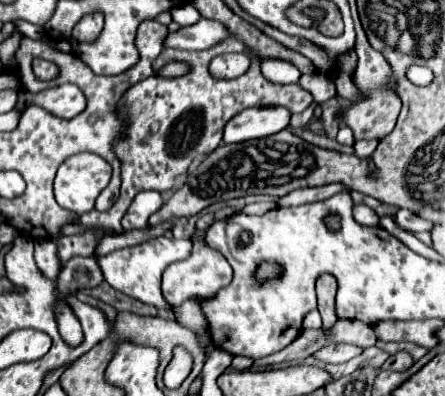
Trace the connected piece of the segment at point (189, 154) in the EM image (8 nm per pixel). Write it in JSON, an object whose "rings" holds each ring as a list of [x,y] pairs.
{"rings":[[[228,36],[228,40],[204,50],[204,52],[182,52],[182,50],[164,50],[160,56],[154,60],[152,68],[158,72],[164,68],[168,62],[180,60],[190,66],[190,70],[184,76],[176,78],[164,78],[164,76],[150,76],[146,80],[140,80],[128,92],[124,94],[124,114],[128,118],[128,128],[126,128],[126,138],[120,140],[114,148],[114,152],[122,160],[122,188],[120,196],[114,202],[114,206],[106,212],[86,212],[80,216],[80,224],[84,226],[106,226],[112,228],[114,232],[120,232],[120,220],[130,208],[134,196],[144,190],[156,190],[156,192],[166,192],[174,190],[176,178],[188,168],[202,160],[204,156],[212,154],[214,148],[222,140],[222,128],[224,124],[242,112],[244,108],[252,106],[284,106],[292,114],[304,112],[314,100],[310,92],[300,88],[298,84],[272,84],[268,82],[262,72],[260,72],[260,60],[252,60],[250,68],[246,74],[232,78],[232,80],[220,80],[214,78],[208,70],[210,60],[218,54],[228,54],[228,52],[244,52],[246,46],[234,38]]]}

